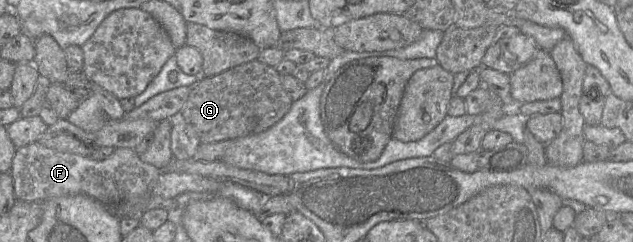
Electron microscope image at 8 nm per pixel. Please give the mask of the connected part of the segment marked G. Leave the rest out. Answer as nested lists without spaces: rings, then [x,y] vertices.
[[[254,60],[211,77],[201,77],[192,86],[181,115],[187,123],[193,126],[201,144],[204,144],[261,133],[279,122],[288,113],[292,103],[292,99],[283,88],[281,76],[275,68]]]

